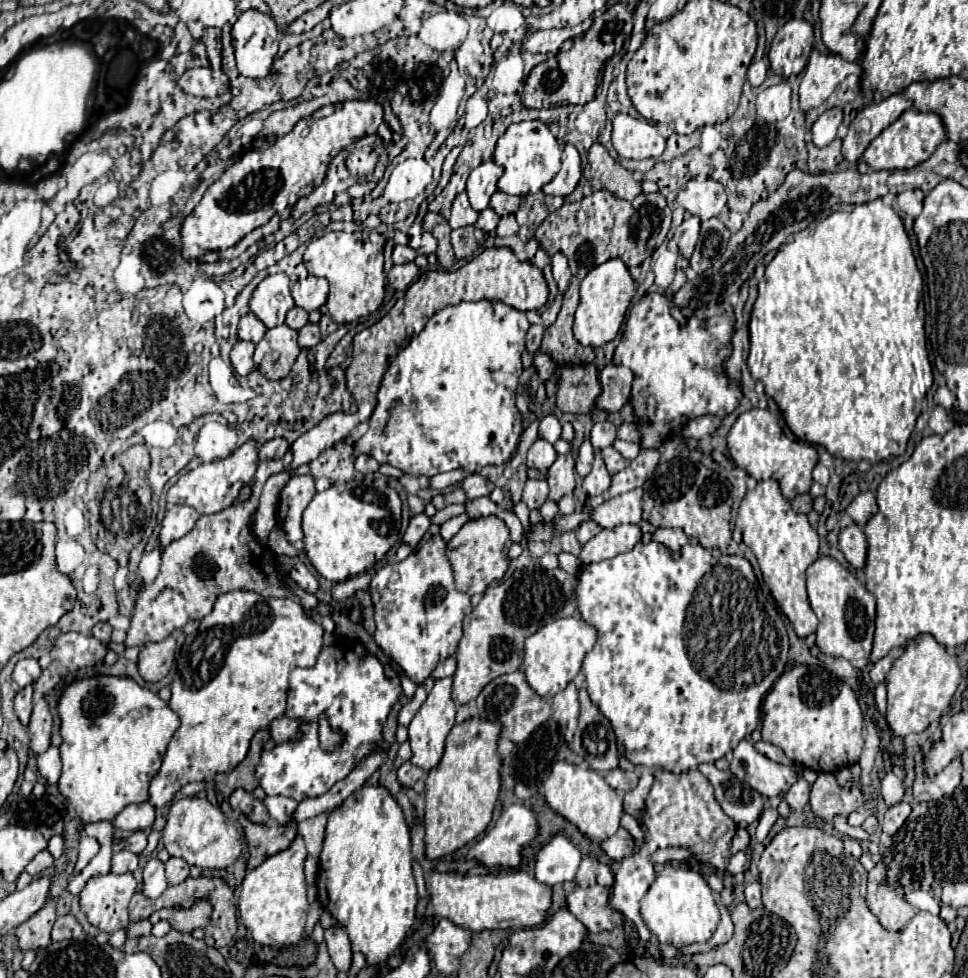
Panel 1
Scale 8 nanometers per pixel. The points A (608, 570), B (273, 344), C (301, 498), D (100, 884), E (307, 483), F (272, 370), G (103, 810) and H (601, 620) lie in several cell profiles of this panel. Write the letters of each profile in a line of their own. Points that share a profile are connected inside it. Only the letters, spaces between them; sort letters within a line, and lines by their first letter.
A H
B F
C E
D
G

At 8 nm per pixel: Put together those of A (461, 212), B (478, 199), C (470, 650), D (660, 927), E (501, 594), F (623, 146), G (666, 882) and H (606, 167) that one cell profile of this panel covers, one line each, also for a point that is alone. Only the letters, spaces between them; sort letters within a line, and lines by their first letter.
A
B
C E
D G
F
H

